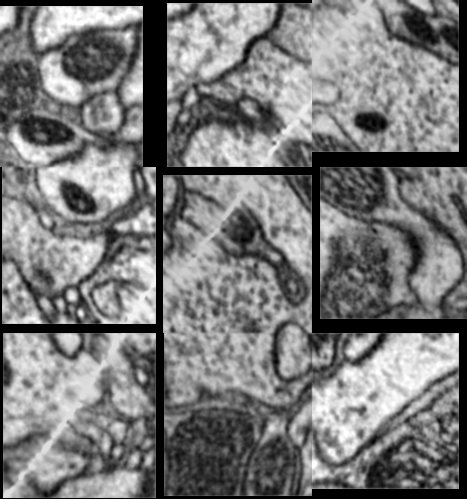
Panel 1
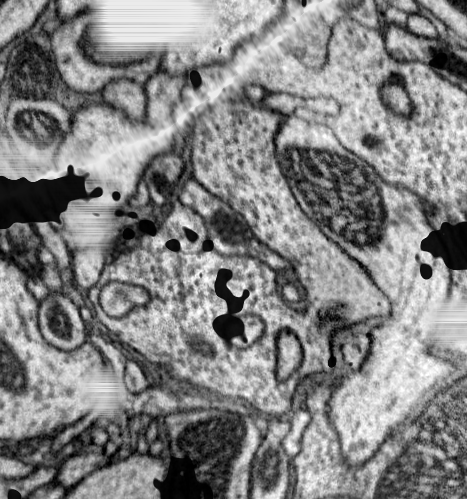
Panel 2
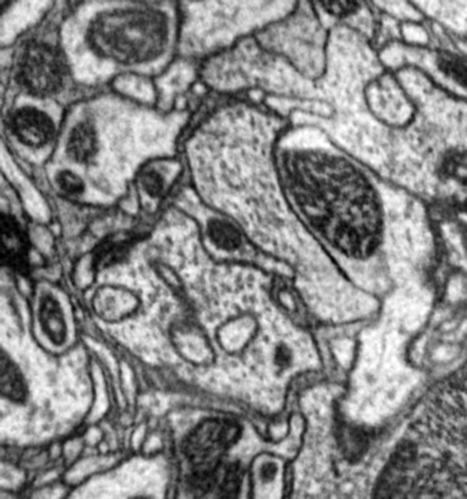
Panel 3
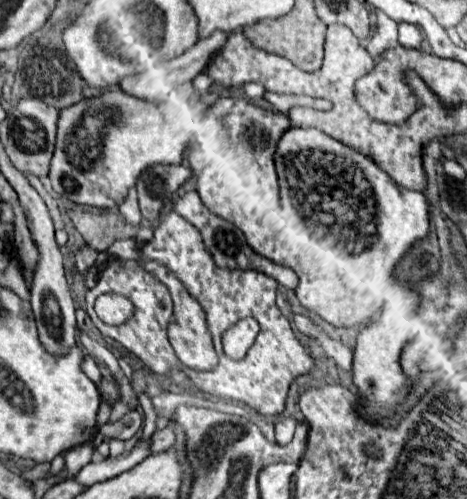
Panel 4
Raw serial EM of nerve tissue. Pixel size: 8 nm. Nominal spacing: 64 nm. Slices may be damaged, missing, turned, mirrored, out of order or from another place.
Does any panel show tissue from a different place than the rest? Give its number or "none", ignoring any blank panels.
none

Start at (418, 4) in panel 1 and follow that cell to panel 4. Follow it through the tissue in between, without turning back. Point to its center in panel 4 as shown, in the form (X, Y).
(410, 36)

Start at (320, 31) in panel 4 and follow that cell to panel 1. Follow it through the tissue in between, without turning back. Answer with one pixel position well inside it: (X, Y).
(297, 31)

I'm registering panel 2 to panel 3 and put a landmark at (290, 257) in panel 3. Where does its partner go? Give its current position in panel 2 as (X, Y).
(295, 254)

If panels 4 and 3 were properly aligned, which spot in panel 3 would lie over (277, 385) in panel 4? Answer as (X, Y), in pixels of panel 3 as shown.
(273, 380)

